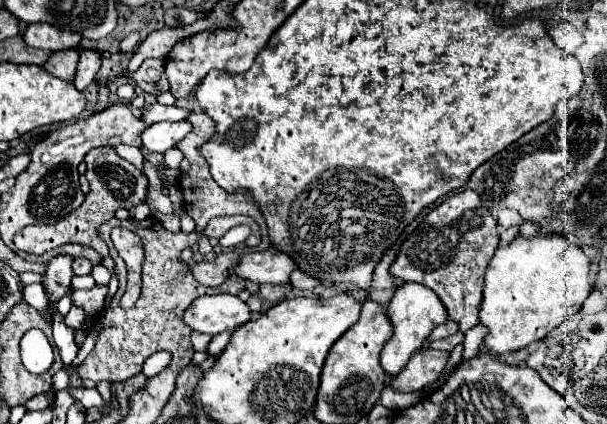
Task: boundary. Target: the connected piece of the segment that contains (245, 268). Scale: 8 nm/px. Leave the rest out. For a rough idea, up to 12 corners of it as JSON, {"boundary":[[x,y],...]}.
{"boundary":[[269,248],[231,272],[257,284],[289,284],[295,262]]}

